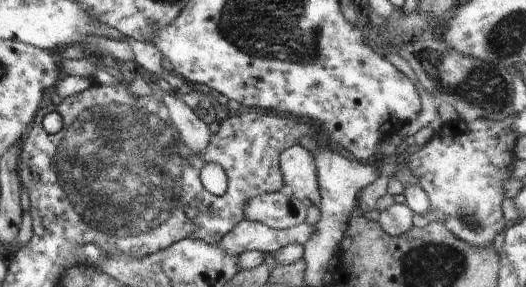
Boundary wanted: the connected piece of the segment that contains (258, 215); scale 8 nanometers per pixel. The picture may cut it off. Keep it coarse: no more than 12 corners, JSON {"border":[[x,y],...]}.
{"border":[[271,192],[248,199],[248,220],[284,230],[304,223],[294,195]]}

